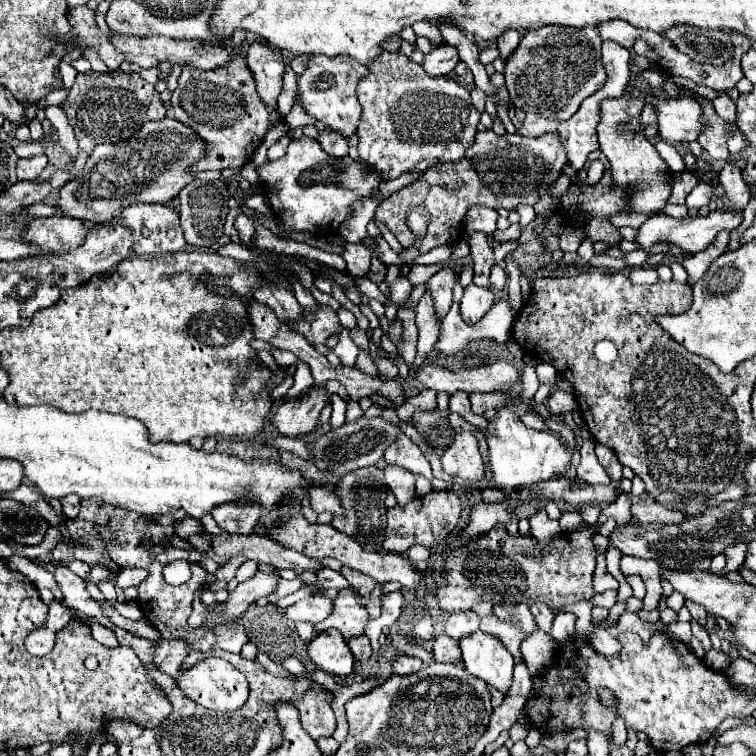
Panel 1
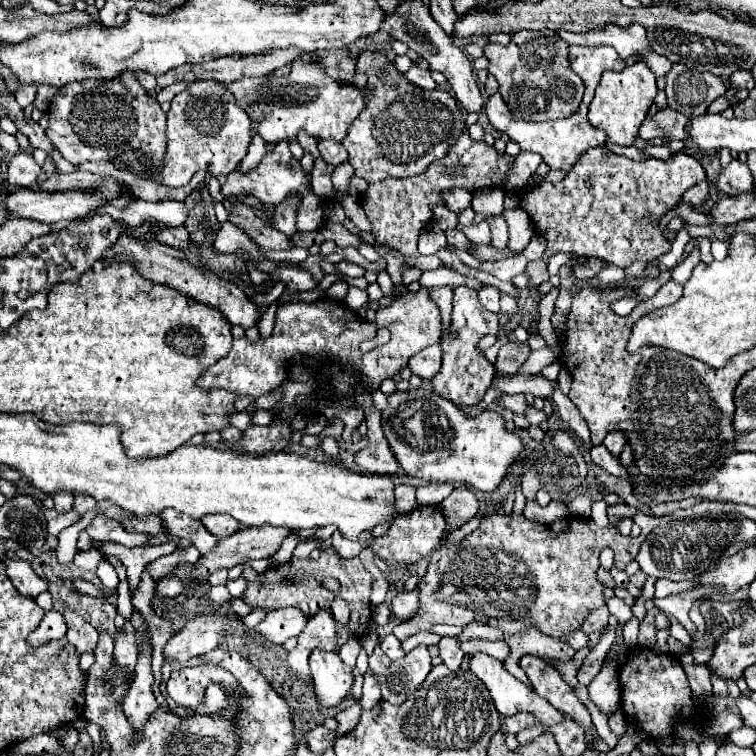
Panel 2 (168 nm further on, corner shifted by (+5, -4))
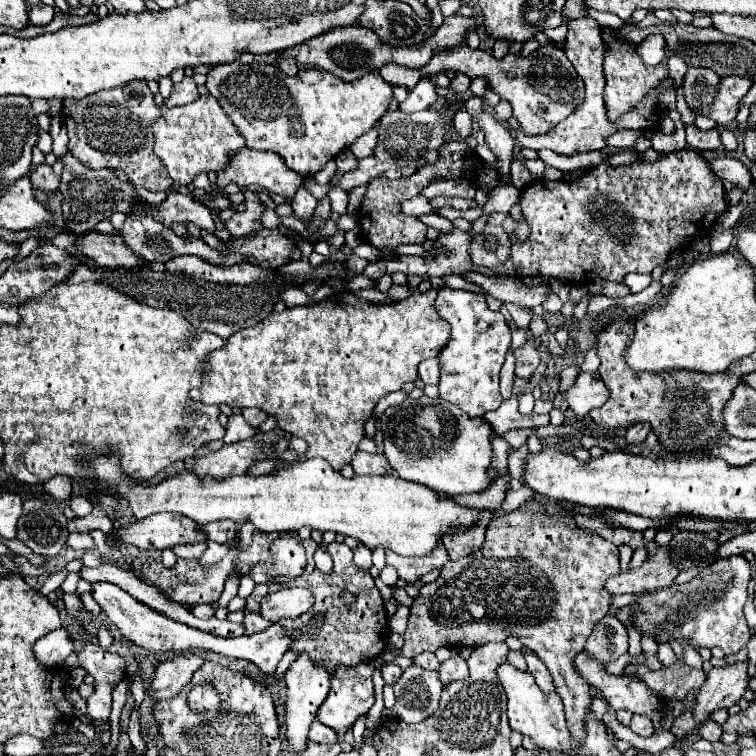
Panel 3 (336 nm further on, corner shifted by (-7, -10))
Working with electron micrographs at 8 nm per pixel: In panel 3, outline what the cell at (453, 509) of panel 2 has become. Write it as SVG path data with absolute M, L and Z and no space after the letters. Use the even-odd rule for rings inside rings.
M484 511L480 515L480 525L478 527L470 527L466 531L458 531L454 535L444 535L444 547L450 553L450 559L462 559L472 555L474 551L478 551L484 543L484 533L486 533L486 525L492 521L492 513Z

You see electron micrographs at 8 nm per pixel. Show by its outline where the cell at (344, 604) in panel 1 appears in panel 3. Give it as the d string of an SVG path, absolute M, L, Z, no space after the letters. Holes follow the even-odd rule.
M300 655L290 665L290 669L284 677L284 683L286 683L286 715L284 715L286 741L288 741L288 751L298 753L298 751L304 751L304 747L308 743L308 739L306 739L308 727L316 719L316 711L330 691L330 677L324 667L312 667L312 661L308 659L308 655Z

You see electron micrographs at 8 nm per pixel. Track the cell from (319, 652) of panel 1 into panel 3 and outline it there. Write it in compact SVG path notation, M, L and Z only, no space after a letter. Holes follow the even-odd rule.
M360 663L358 667L338 667L336 675L332 677L332 687L326 701L320 705L318 721L332 727L338 737L342 737L358 717L366 715L368 709L374 705L374 687L372 687L372 663Z

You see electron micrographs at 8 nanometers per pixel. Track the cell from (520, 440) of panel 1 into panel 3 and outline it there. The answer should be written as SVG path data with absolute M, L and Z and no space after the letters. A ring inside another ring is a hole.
M408 397L400 405L388 407L380 423L384 433L384 455L402 479L428 485L452 497L478 493L490 485L486 469L492 459L492 429L482 417L470 419L460 407L442 399Z

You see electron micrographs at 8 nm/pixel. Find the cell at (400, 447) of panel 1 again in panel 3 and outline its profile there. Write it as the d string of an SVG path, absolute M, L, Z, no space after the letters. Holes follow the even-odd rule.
M358 451L350 465L352 465L356 475L386 475L386 473L392 473L386 457L378 455L378 453L370 455L370 453Z

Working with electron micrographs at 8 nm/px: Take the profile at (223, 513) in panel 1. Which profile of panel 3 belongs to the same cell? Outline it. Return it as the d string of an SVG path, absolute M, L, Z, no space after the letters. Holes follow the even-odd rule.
M216 521L200 527L204 535L208 535L208 541L216 543L230 543L236 539L236 523L232 521Z

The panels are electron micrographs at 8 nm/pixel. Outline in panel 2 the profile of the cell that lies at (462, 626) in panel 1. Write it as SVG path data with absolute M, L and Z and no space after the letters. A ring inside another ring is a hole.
M442 637L440 643L438 643L438 647L440 647L440 657L442 657L442 661L444 661L452 671L460 669L462 659L464 659L464 651L460 649L460 643L462 643L462 641L460 641L458 637Z

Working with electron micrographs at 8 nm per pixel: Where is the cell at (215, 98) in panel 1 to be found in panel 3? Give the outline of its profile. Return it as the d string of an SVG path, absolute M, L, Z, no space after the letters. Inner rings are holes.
M202 95L188 105L168 109L152 123L152 133L154 153L164 161L176 185L190 185L198 173L224 169L228 155L244 147L244 139L240 139L236 127L212 95Z

